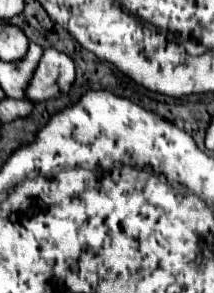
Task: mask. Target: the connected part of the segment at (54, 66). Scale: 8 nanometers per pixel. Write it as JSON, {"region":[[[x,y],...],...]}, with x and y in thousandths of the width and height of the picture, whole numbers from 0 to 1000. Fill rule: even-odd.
{"region":[[[220,164],[117,300],[117,334],[145,348],[192,348],[220,334],[257,334],[276,321],[313,321],[341,273],[341,205],[257,164]]]}

